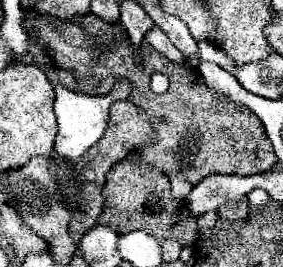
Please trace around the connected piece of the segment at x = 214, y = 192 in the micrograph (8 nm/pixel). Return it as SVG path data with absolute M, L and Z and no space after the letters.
M264 173L240 177L240 175L210 175L202 179L188 195L188 209L194 215L214 212L218 218L220 205L231 205L244 199L252 189L262 187L264 189Z

